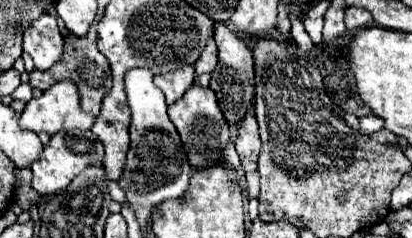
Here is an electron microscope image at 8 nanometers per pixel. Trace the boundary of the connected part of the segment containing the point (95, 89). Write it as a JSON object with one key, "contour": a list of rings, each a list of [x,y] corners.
{"contour":[[[91,25],[89,33],[85,37],[75,37],[71,33],[65,35],[63,55],[61,55],[59,63],[55,63],[47,71],[31,71],[29,83],[31,83],[31,87],[47,89],[47,87],[51,87],[53,83],[57,83],[61,79],[71,79],[79,87],[83,111],[87,111],[87,113],[91,113],[91,115],[97,117],[99,111],[101,111],[101,101],[103,101],[103,97],[111,89],[111,69],[109,69],[109,61],[105,59],[105,55],[97,49],[97,31],[95,31],[95,27],[97,25]]]}

